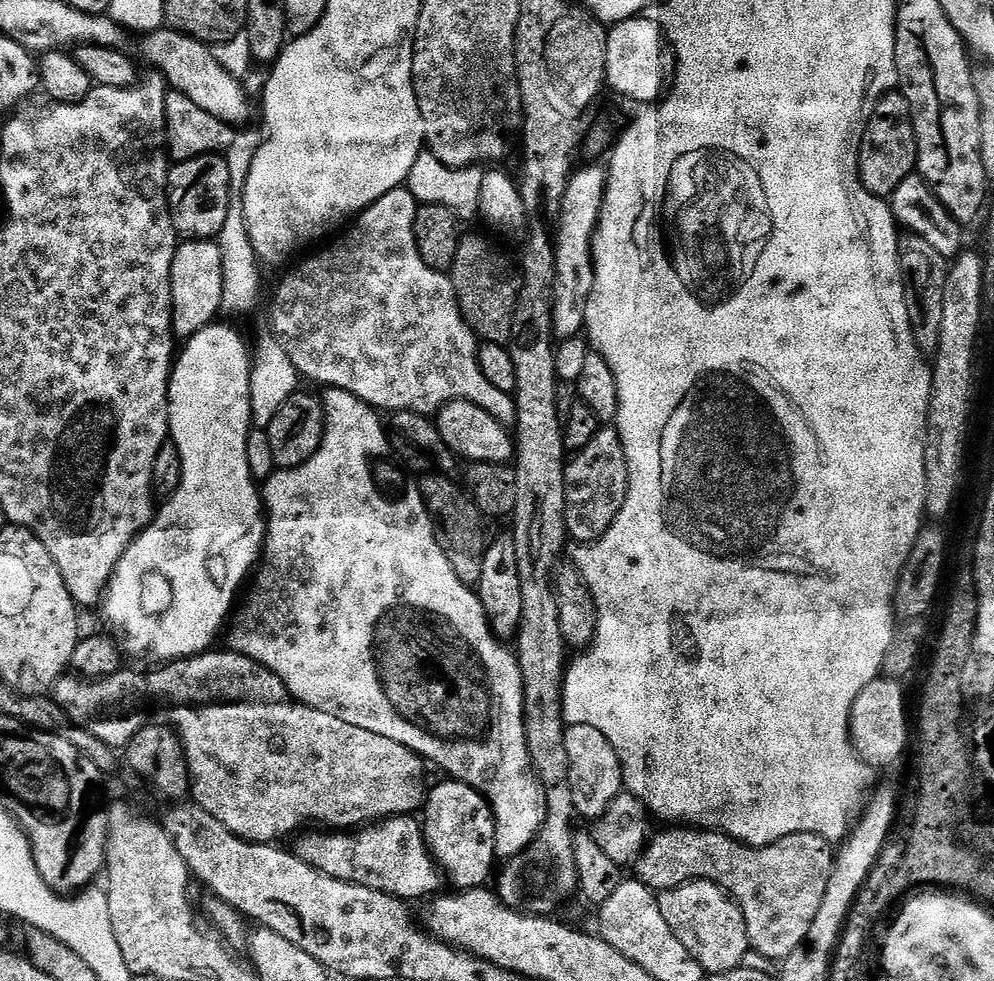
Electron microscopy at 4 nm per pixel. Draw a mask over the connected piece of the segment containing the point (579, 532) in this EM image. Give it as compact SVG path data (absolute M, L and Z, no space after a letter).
M601 427L589 445L565 463L564 485L569 537L577 540L577 545L591 546L594 541L603 538L606 530L610 530L628 497L628 459L622 438L615 427Z

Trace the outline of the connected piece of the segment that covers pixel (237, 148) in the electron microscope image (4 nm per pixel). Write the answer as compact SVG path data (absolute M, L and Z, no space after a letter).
M251 128L243 129L236 135L234 142L224 153L225 160L230 169L230 185L233 187L230 210L227 211L226 225L218 237L218 243L222 250L223 258L223 306L221 311L227 315L238 316L252 311L259 298L262 288L262 271L253 243L249 238L249 232L245 222L245 202L243 198L244 184L249 177L250 168L254 162L254 155L257 154L263 144L263 135Z

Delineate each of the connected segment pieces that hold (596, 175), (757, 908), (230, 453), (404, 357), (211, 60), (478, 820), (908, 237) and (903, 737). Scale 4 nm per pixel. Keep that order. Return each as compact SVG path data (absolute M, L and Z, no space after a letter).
M603 167L580 168L573 171L566 194L558 202L558 219L554 224L556 241L556 289L554 290L554 330L561 341L585 331L586 306L594 290L596 265L592 259L592 239L600 221L602 202L608 185Z
M668 826L651 837L640 853L634 876L653 890L677 888L691 880L709 880L724 889L740 908L753 953L783 962L810 931L834 863L833 845L818 834L790 834L765 848L752 848L724 832L691 826Z
M213 322L208 324L198 334L187 337L184 349L179 349L172 365L172 377L168 383L168 431L171 443L178 446L178 454L182 454L182 482L173 496L167 497L164 504L159 505L158 511L153 515L152 522L141 530L134 543L122 556L109 590L105 593L102 602L104 608L104 620L113 628L113 633L125 634L124 648L129 657L137 656L140 660L160 660L159 662L171 662L173 660L187 660L190 656L199 656L200 653L209 651L212 644L225 631L230 617L238 604L241 595L240 587L244 579L253 575L254 569L261 563L264 551L264 539L268 536L268 521L266 519L266 505L262 495L261 485L252 477L250 461L246 458L246 442L248 435L253 430L251 412L251 372L253 368L253 349L244 341L244 336L236 328L228 324Z
M401 186L390 190L378 202L374 202L368 209L355 217L352 229L341 240L333 239L329 248L321 250L317 256L312 256L296 273L292 280L284 280L276 288L276 297L272 300L272 328L275 337L280 340L282 346L294 362L298 372L305 381L313 380L324 388L341 388L350 394L354 394L362 402L366 402L371 408L381 413L395 414L402 410L411 412L423 412L425 414L439 413L450 402L465 400L482 410L486 410L493 418L505 426L515 425L516 402L513 393L498 390L498 386L490 386L486 382L486 374L482 374L482 366L478 366L478 337L472 327L464 320L460 313L460 307L456 301L456 291L451 279L445 273L434 270L422 262L422 254L418 254L418 242L414 238L414 218L417 210L416 199L407 186Z
M167 26L156 32L149 32L143 37L140 52L144 60L155 71L164 77L169 89L186 94L190 102L202 106L206 114L214 114L214 118L222 118L222 122L233 126L247 125L252 116L250 95L239 79L233 77L219 64L213 49L200 40L188 36L185 32L177 32Z
M444 778L441 784L431 785L430 791L426 796L426 807L422 812L422 823L424 826L424 837L428 843L428 849L432 852L433 858L436 859L437 864L440 865L443 875L446 877L449 885L453 884L453 889L467 890L469 888L482 888L489 882L488 875L492 872L492 867L498 864L498 857L496 854L496 816L492 812L492 808L488 805L488 800L478 790L474 790L469 784L464 784L461 780L454 780L451 778Z
M905 231L904 237L896 244L896 254L900 257L900 274L904 278L904 301L910 314L910 326L914 342L925 354L934 354L940 345L942 334L942 298L946 290L946 278L950 267L949 257L938 254L926 238Z
M878 678L870 682L870 686L862 690L862 694L858 694L852 707L852 742L858 755L863 756L864 761L876 770L894 763L908 744L908 712L904 709L904 688L900 684L903 683L896 678Z

